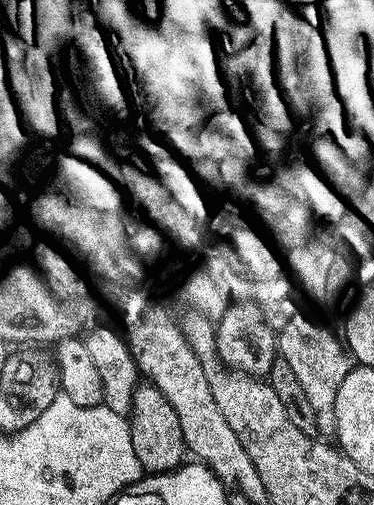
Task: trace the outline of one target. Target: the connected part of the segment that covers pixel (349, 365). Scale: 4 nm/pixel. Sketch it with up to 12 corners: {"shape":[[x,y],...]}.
{"shape":[[297,313],[278,355],[302,385],[319,434],[336,429],[334,397],[354,366],[344,336]]}

